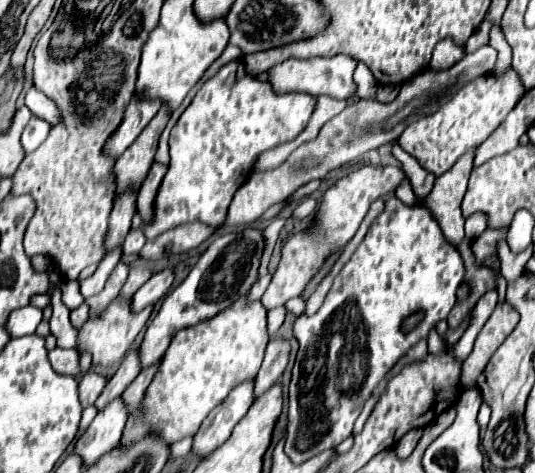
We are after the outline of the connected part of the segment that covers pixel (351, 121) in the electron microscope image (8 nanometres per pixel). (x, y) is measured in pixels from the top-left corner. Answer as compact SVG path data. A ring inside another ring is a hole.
M482 45L472 55L468 55L468 57L464 55L464 59L460 59L460 63L452 65L450 69L444 69L440 73L432 73L426 69L426 71L418 73L416 77L408 79L392 103L380 103L374 99L374 101L360 101L360 103L348 105L340 115L336 115L334 119L324 123L324 127L320 129L316 139L300 145L296 149L296 153L292 153L290 159L286 159L278 169L264 171L264 173L252 173L238 187L238 191L228 207L224 227L254 223L268 207L284 201L300 185L304 185L312 179L324 179L328 171L358 159L360 155L364 155L370 149L378 149L380 145L398 139L400 133L408 125L412 125L420 117L428 117L428 115L436 113L444 103L448 103L448 99L456 91L460 91L460 87L468 85L476 77L492 73L492 67L496 65L496 57L498 57L496 49L492 49L490 45Z

